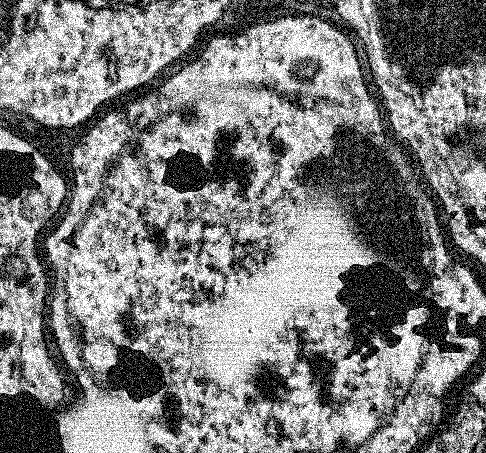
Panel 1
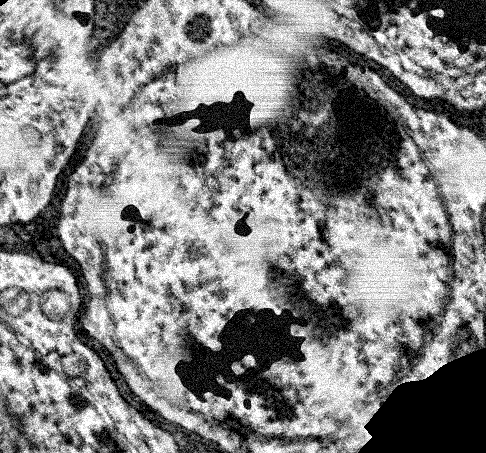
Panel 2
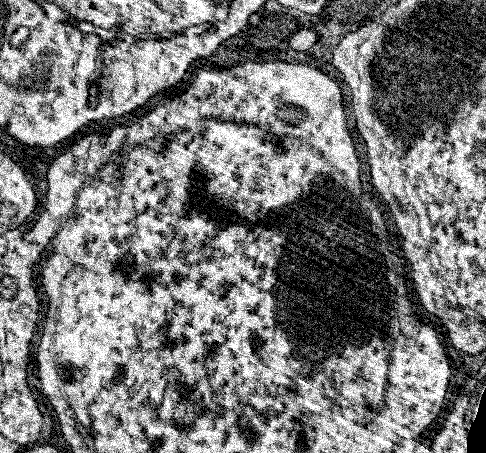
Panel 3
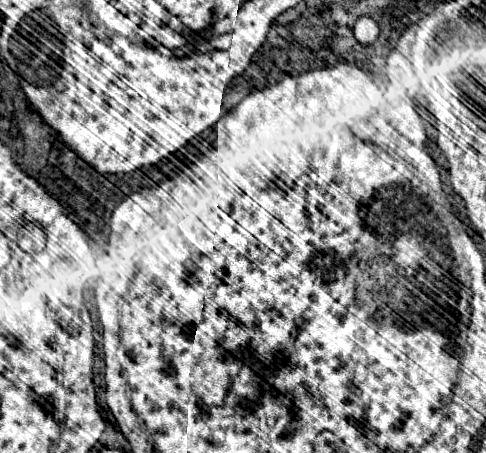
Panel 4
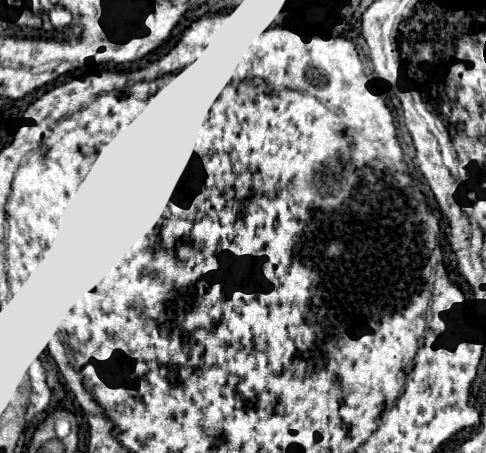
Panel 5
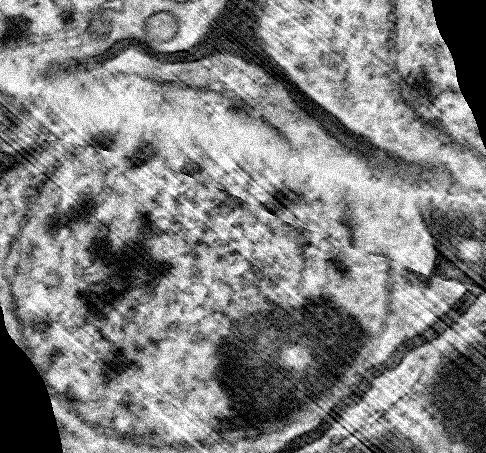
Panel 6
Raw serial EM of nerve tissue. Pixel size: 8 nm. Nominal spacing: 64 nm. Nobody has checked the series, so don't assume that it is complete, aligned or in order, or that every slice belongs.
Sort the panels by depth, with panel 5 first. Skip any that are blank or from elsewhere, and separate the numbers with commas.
5, 3, 1, 2, 6, 4

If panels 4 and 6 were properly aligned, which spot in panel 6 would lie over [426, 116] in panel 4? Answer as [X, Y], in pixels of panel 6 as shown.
[430, 332]

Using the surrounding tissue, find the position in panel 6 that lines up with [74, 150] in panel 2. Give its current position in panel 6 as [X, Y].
[304, 92]

